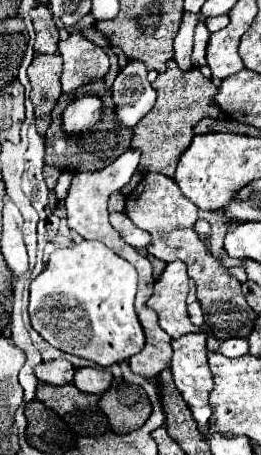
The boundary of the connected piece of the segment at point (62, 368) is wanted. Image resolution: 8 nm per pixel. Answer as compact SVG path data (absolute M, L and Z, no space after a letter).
M57 358L57 360L41 362L33 372L35 372L35 376L37 376L41 382L55 384L55 386L63 386L63 384L73 382L73 372L75 372L75 368L71 366L71 362L67 362L67 360L63 360L63 358Z

